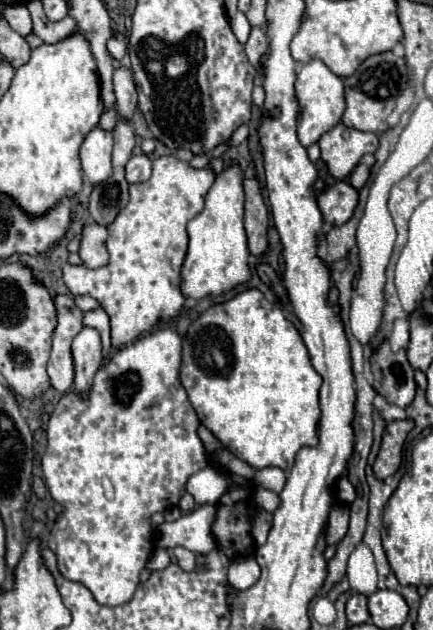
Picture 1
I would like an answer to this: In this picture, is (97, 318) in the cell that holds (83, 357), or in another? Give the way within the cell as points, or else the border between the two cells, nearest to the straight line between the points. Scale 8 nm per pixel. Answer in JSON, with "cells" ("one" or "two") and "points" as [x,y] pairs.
{"cells":"two","points":[[84,328],[95,328],[100,333],[101,343],[103,346],[102,352],[104,360]]}

